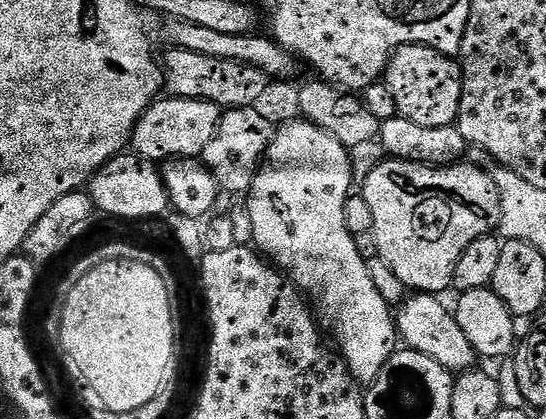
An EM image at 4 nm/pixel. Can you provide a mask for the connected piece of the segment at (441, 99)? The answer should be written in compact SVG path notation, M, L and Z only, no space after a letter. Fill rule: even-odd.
M402 45L390 56L384 74L385 81L390 88L390 97L398 108L395 109L397 116L412 119L412 123L420 123L420 127L448 127L457 122L462 98L462 67L455 58L446 57L428 45Z

